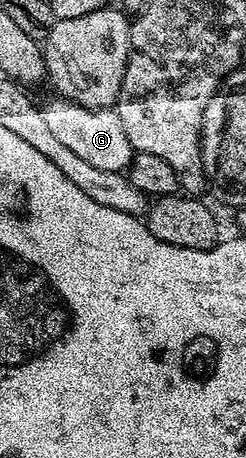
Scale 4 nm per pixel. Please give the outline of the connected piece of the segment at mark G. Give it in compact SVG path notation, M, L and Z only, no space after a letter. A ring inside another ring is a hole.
M54 98L42 105L45 122L51 132L73 154L78 154L89 162L89 166L97 166L97 170L113 170L123 172L131 167L133 149L129 138L125 138L125 129L121 127L121 118L111 108L86 108L74 104L72 100Z

